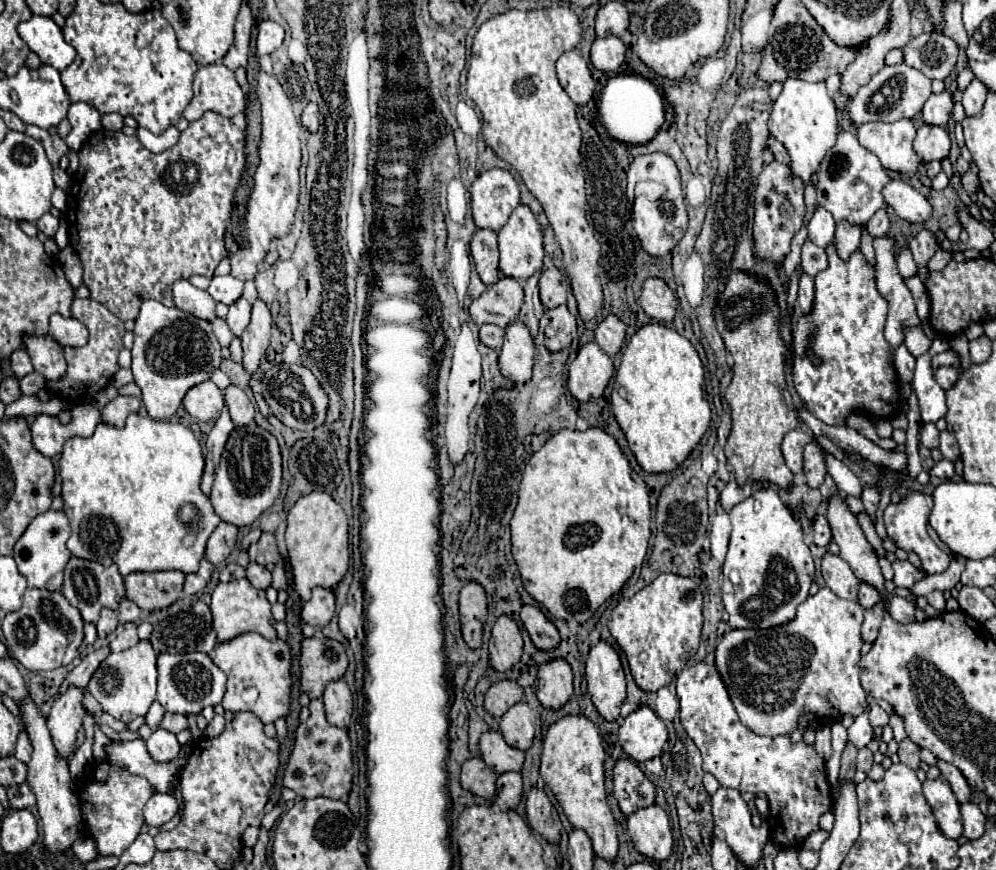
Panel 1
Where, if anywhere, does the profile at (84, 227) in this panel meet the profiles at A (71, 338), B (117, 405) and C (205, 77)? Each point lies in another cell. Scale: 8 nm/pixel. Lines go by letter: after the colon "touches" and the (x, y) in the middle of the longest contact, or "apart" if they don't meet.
A: apart
B: apart
C: touches (211, 111)

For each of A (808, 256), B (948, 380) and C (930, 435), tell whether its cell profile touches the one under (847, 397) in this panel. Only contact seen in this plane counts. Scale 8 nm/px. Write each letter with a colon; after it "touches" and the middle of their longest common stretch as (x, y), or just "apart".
A: touches (827, 264)
B: apart
C: apart

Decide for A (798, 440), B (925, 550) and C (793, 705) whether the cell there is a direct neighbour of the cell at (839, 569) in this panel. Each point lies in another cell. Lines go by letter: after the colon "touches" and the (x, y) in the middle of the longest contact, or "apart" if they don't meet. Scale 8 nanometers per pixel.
A: apart
B: apart
C: touches (839, 595)

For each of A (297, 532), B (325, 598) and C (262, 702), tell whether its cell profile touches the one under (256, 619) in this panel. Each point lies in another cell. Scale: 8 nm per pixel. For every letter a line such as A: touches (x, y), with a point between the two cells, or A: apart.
A: apart
B: apart
C: touches (249, 631)

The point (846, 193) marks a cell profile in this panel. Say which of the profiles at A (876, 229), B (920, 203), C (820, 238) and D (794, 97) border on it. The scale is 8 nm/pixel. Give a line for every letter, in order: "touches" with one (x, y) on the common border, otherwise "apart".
A: touches (873, 215)
B: touches (881, 191)
C: touches (828, 211)
D: touches (829, 149)

